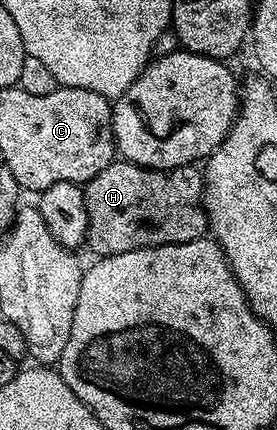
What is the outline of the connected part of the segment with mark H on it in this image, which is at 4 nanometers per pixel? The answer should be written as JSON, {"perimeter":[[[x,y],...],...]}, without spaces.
{"perimeter":[[[114,159],[94,179],[90,179],[83,186],[84,198],[86,199],[86,211],[88,212],[88,239],[87,248],[96,252],[97,258],[109,257],[110,255],[122,255],[122,251],[134,251],[135,249],[149,249],[155,245],[177,245],[178,243],[190,243],[209,232],[208,212],[204,210],[204,175],[195,164],[183,165],[177,169],[147,169],[141,165],[135,165],[123,159]]]}

